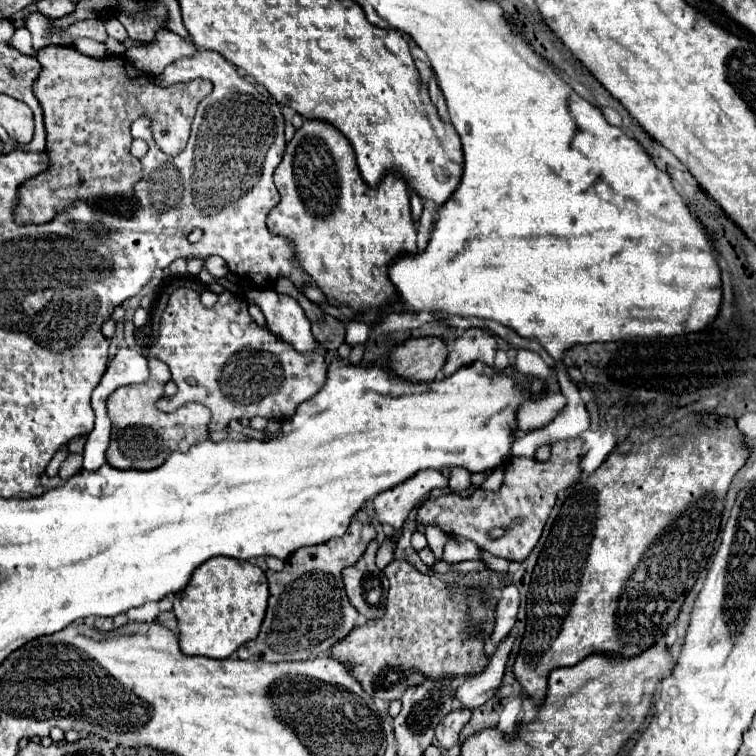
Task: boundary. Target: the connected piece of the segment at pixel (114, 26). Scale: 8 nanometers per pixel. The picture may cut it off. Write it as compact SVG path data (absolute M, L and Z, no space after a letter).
M108 16L108 18L104 18L104 28L106 28L108 36L112 36L112 38L118 40L118 42L122 42L122 40L128 36L126 30L124 30L124 26L120 24L120 20L118 20L116 16Z

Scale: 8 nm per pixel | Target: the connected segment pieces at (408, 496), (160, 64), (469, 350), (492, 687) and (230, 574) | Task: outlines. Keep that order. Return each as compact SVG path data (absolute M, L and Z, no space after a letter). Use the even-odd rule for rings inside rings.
M422 470L422 474L416 474L414 478L410 478L410 482L402 482L402 486L394 486L394 490L386 490L386 494L374 498L376 520L380 524L390 524L392 528L400 530L408 514L430 490L446 486L448 478L444 478L442 472Z
M158 30L152 42L132 46L126 50L126 58L134 62L134 66L154 76L162 74L162 70L168 64L182 60L182 58L190 58L194 54L196 54L196 46L190 40L170 30Z
M468 328L456 340L452 352L448 354L448 360L446 360L446 366L444 366L444 376L450 376L458 368L468 366L476 360L492 366L496 348L498 348L498 344L496 344L496 338L492 334L486 334L480 328Z
M506 636L498 644L496 652L488 658L488 666L480 674L474 674L470 680L466 680L464 684L458 686L456 698L464 704L464 708L474 710L474 708L486 704L496 694L496 690L502 684L512 646L514 646L514 636Z
M210 558L190 578L190 586L174 596L174 614L180 624L180 648L188 656L228 658L260 632L268 602L268 580L262 568L234 558Z

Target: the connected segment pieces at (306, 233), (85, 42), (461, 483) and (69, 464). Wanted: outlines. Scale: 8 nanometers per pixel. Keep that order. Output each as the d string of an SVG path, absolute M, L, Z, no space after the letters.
M304 120L288 142L280 166L274 172L280 204L268 216L268 230L286 236L296 244L296 258L312 276L330 304L352 306L354 310L382 308L394 294L388 266L404 252L416 252L416 228L410 214L408 184L396 172L388 172L376 188L370 188L356 166L354 150L344 134L324 120Z
M78 38L74 42L74 46L86 54L86 56L92 56L92 58L104 58L108 54L108 48L102 44L102 42L96 42L92 38Z
M454 468L452 474L450 474L450 488L454 492L462 492L462 490L466 490L466 488L472 486L470 478L472 478L472 472L462 470L462 468Z
M68 454L66 460L64 460L62 466L60 466L58 476L60 476L62 480L68 480L70 476L78 474L80 470L82 470L82 456L80 456L80 454Z

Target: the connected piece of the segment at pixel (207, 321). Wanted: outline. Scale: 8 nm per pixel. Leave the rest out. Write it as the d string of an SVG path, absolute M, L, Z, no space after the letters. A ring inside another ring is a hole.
M192 288L172 292L160 320L160 336L146 358L166 362L178 386L176 396L162 398L158 408L166 412L166 404L204 404L212 412L208 430L224 430L230 420L254 416L290 418L300 402L306 402L324 386L328 368L324 348L304 356L260 328L250 318L248 302L242 296L231 293L229 300L219 299L212 308L206 308L200 302L200 292ZM188 378L194 378L196 384L190 384Z

